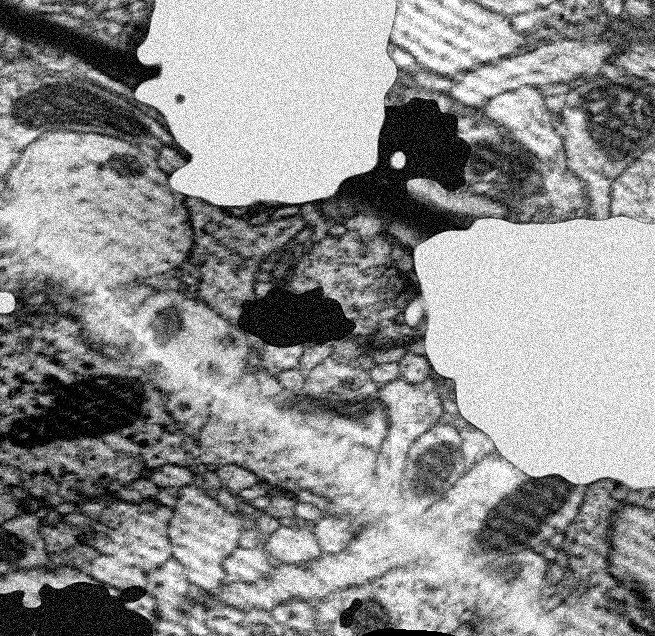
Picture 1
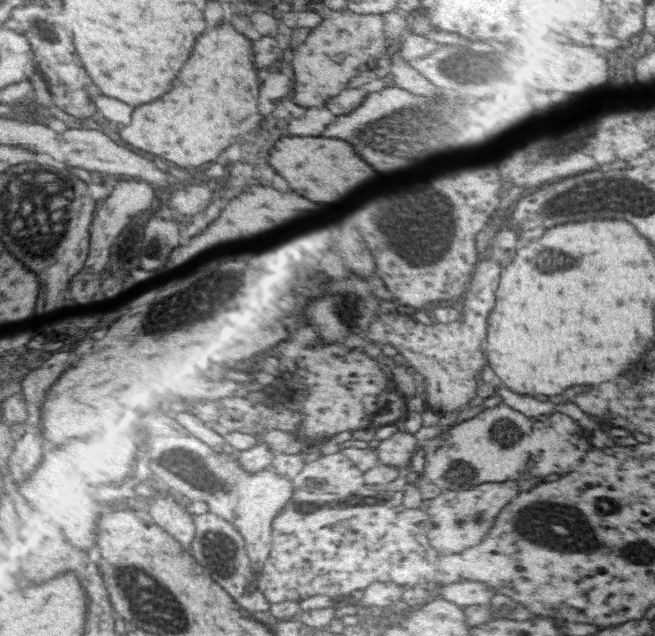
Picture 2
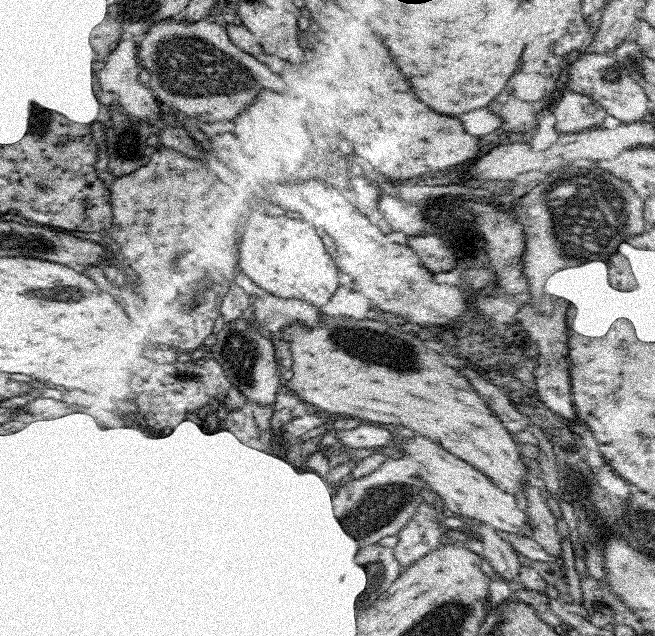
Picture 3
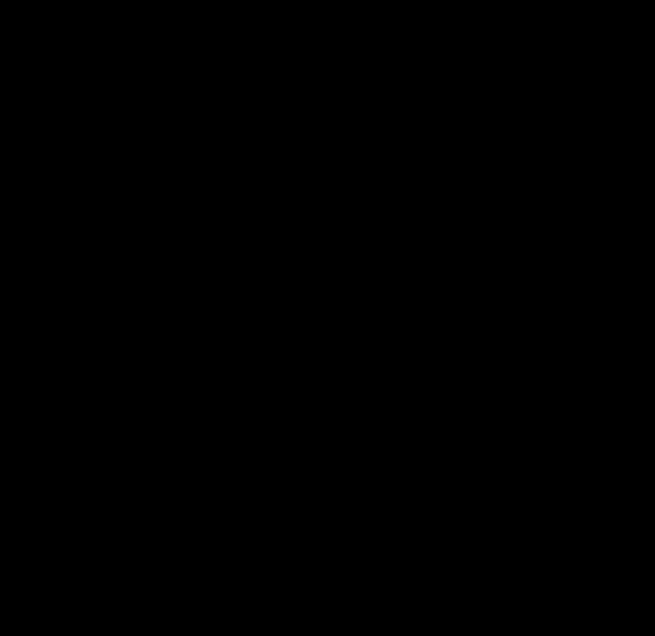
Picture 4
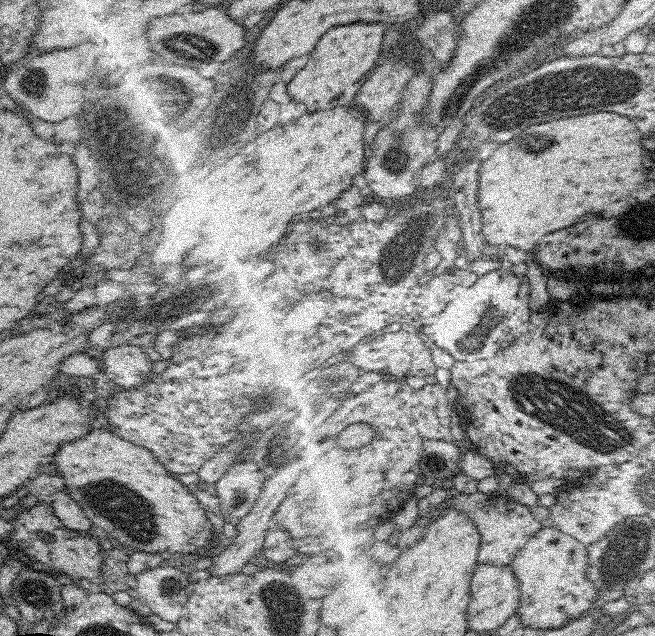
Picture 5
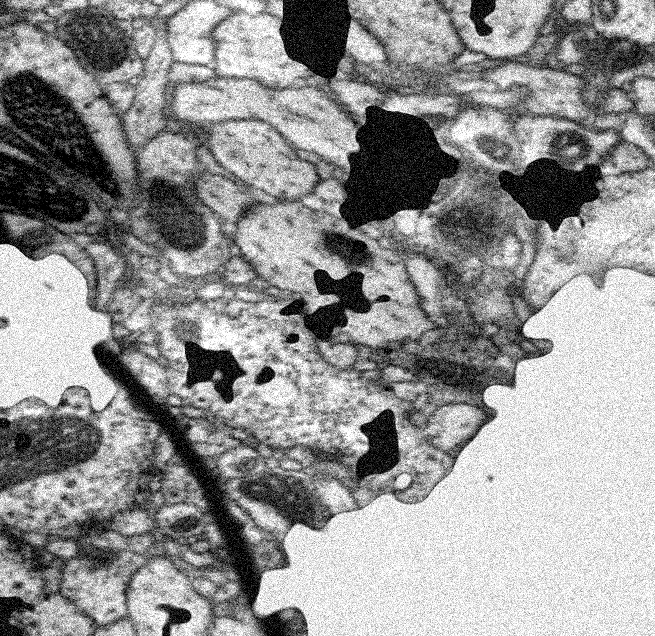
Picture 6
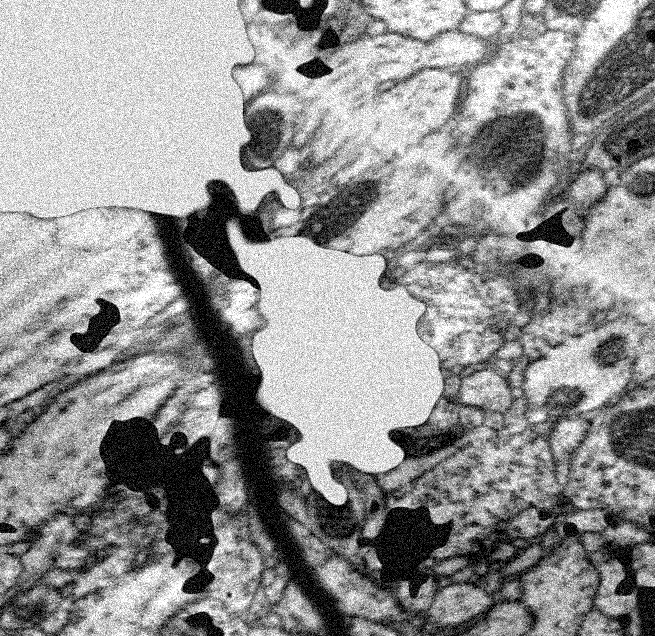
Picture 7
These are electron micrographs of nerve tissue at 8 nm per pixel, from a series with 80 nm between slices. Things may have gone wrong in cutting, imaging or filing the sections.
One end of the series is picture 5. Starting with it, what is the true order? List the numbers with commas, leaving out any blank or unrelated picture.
5, 6, 7, 1, 2, 3

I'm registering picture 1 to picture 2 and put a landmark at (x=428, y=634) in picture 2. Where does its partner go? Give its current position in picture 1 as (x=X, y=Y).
(x=200, y=513)

